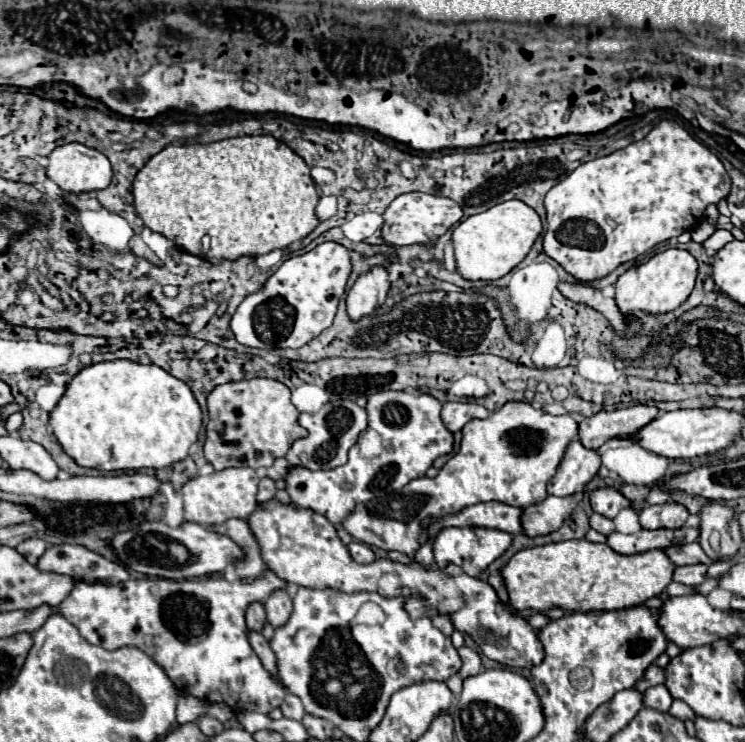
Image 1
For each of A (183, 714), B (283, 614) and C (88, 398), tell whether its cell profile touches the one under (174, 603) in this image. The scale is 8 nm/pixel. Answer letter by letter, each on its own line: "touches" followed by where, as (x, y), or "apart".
A: touches (196, 697)
B: touches (276, 591)
C: apart

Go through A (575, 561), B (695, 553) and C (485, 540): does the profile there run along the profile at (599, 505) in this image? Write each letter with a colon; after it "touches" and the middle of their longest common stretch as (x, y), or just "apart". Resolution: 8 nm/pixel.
A: apart
B: apart
C: apart

